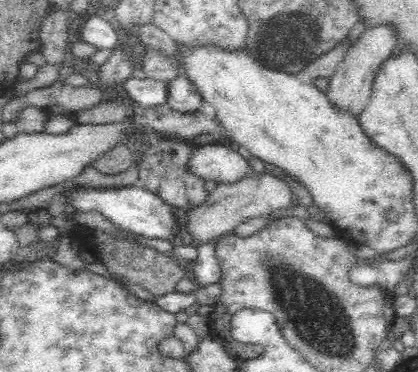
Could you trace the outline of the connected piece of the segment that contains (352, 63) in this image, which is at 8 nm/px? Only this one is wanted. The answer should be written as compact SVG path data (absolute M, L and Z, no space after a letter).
M377 26L375 29L368 29L362 33L357 42L348 48L343 60L338 64L337 70L330 79L330 88L325 93L339 102L340 107L348 107L350 111L361 114L365 104L371 97L376 76L382 69L382 65L389 60L393 48L397 46L392 36L392 29L388 26Z

